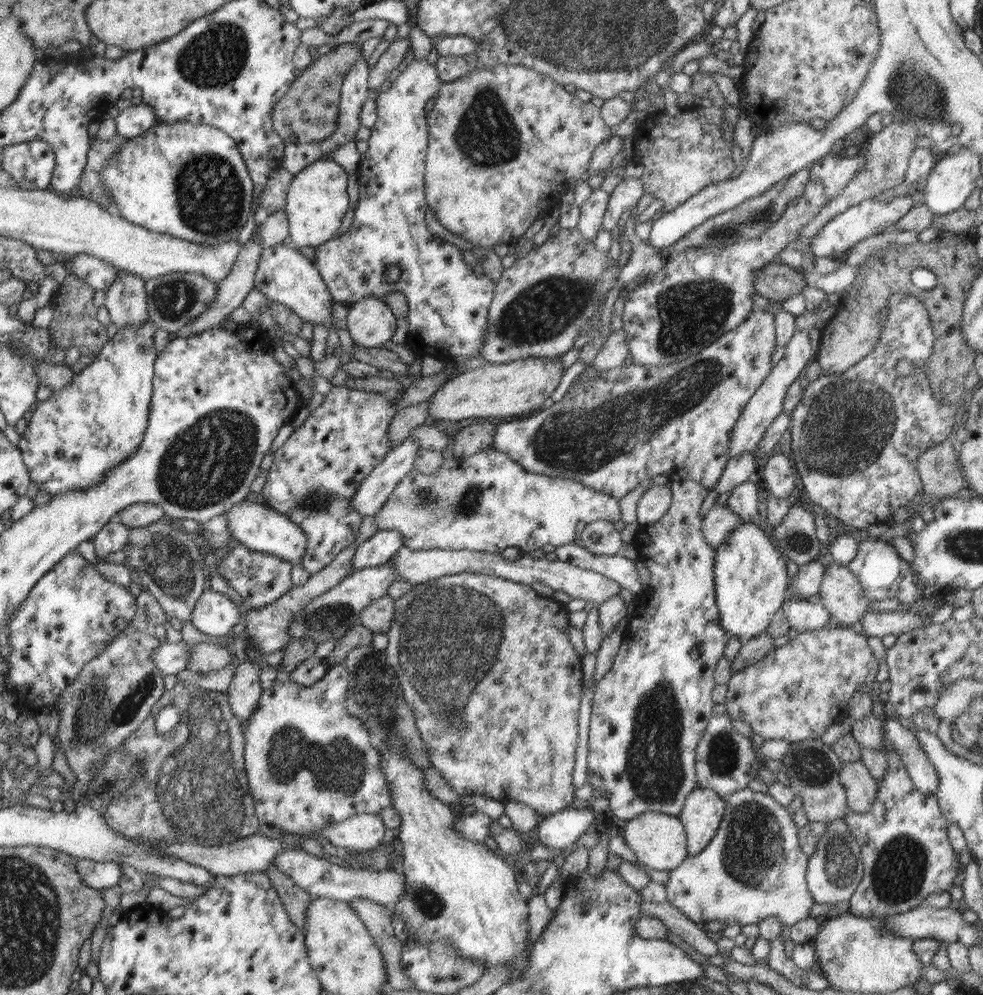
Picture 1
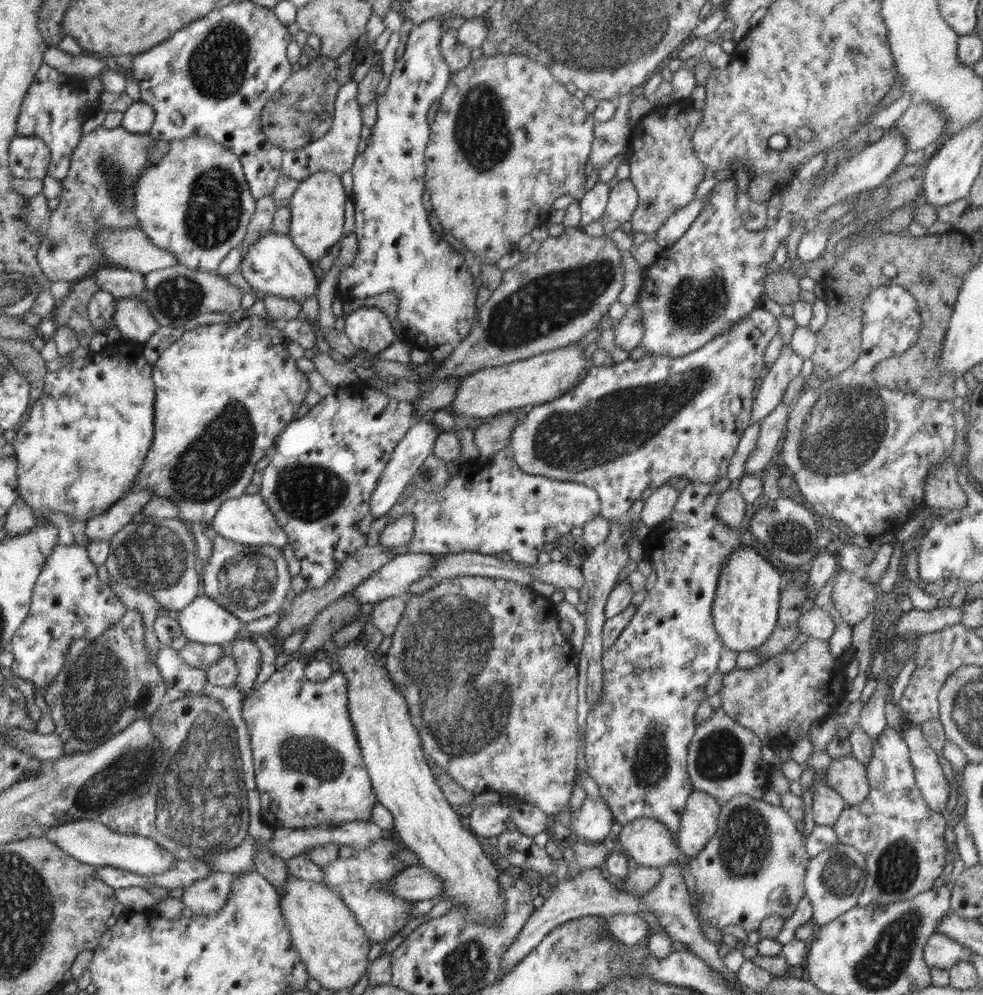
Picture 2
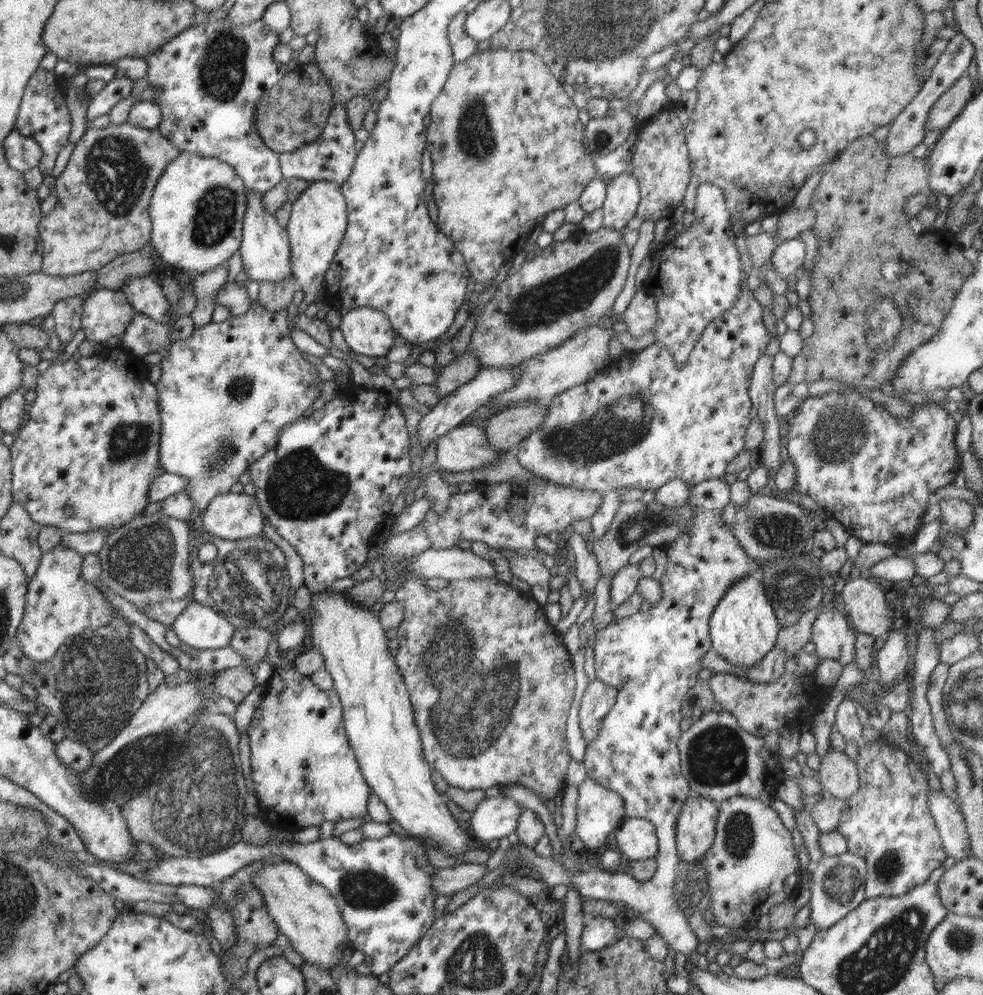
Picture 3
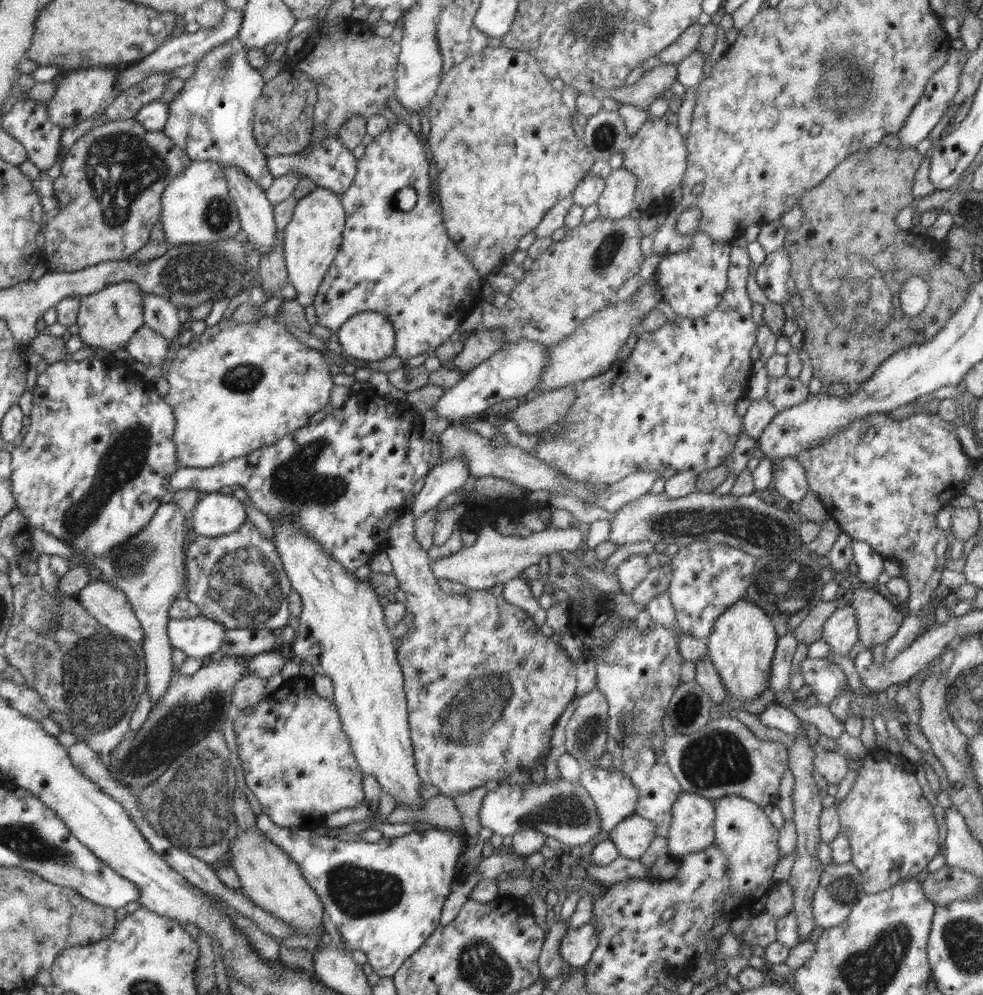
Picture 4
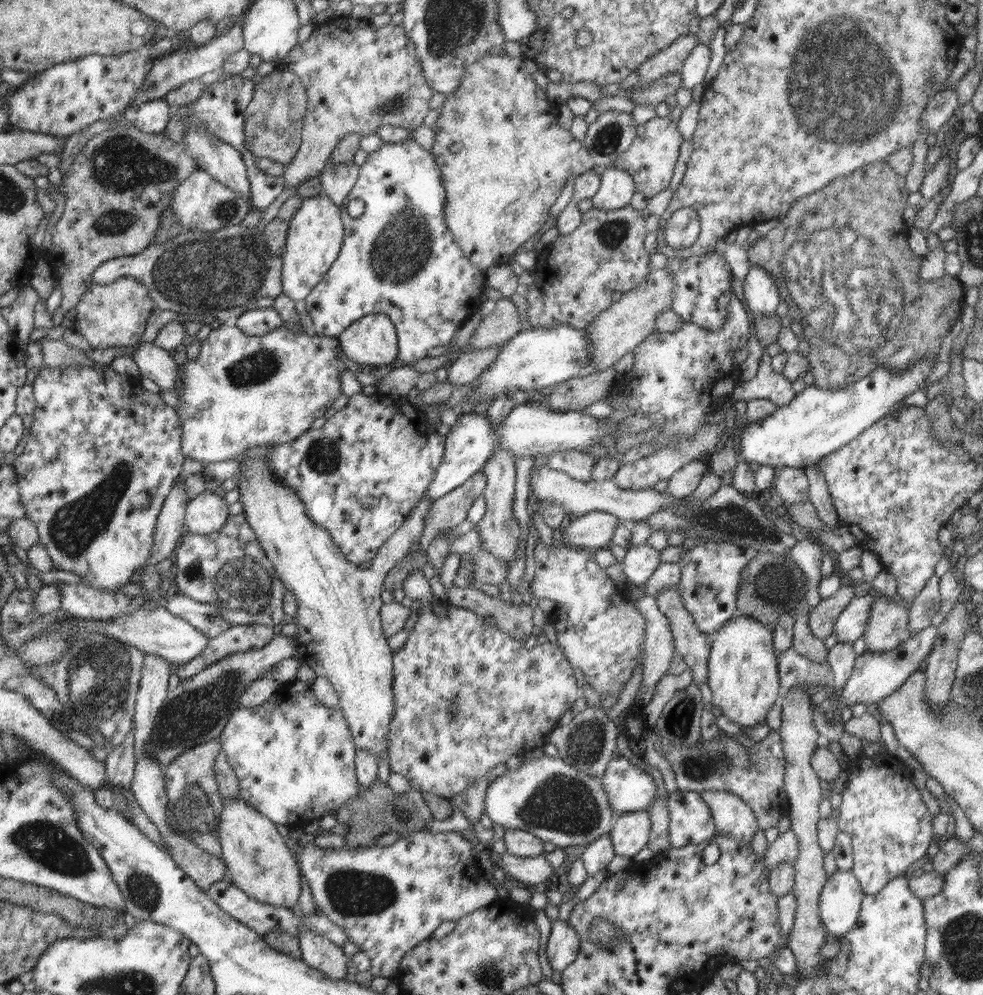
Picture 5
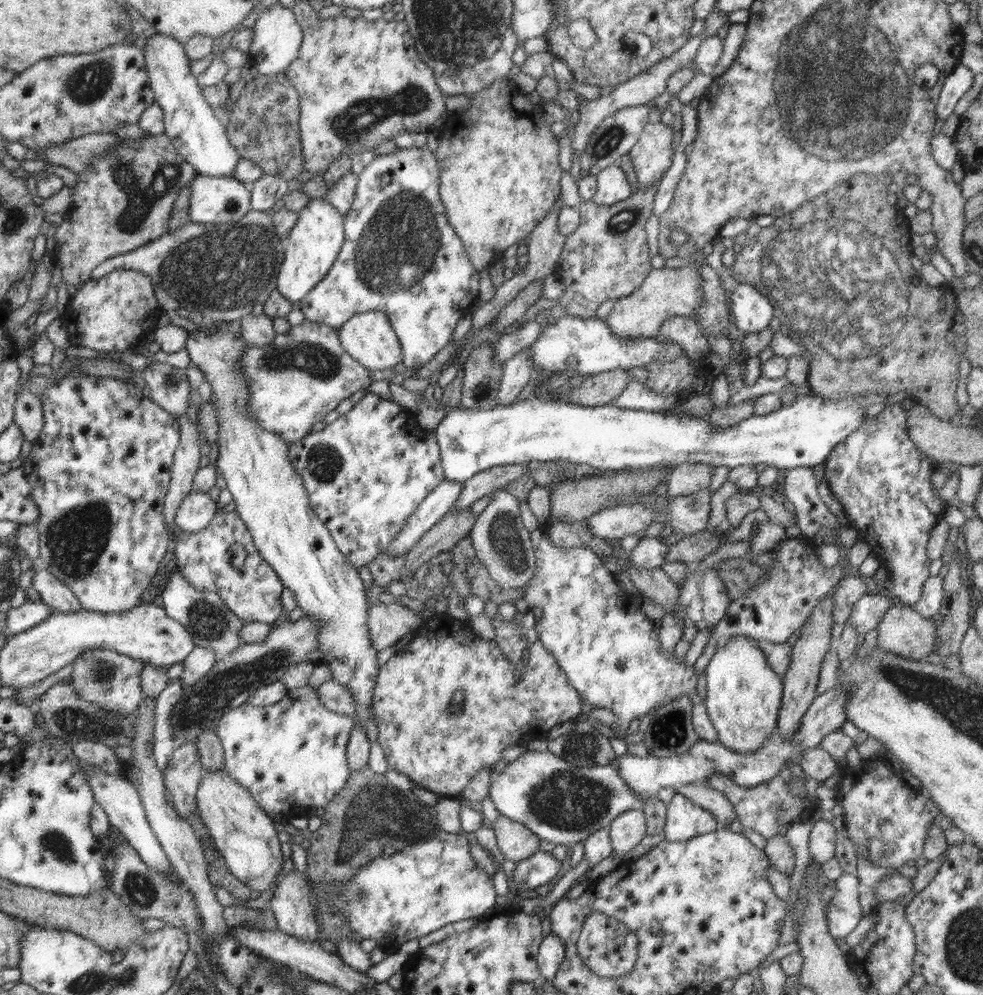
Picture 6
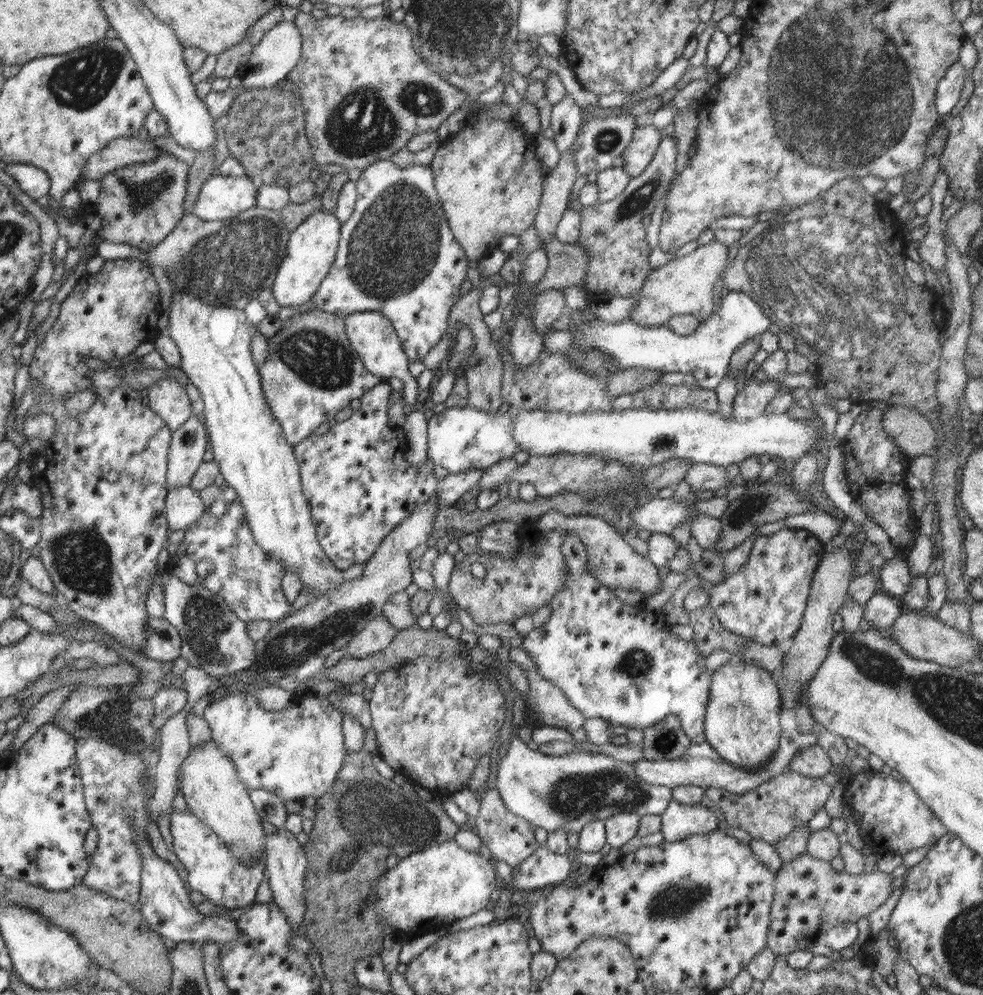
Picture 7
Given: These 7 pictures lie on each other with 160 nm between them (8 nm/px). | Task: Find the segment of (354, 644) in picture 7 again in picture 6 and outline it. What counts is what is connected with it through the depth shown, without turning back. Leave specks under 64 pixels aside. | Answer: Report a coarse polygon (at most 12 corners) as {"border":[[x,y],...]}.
{"border":[[396,602],[371,605],[370,642],[378,651],[424,623]]}

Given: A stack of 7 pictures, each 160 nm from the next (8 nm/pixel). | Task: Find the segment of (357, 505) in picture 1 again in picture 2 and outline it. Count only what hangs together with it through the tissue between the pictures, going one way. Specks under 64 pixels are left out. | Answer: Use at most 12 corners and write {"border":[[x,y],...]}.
{"border":[[413,421],[372,493],[375,518],[397,503],[433,454],[432,423]]}

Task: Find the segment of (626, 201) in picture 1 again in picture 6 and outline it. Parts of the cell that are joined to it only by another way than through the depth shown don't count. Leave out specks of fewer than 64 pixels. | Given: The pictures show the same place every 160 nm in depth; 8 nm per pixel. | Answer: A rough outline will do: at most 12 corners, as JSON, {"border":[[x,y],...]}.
{"border":[[618,164],[599,169],[595,203],[610,206],[631,196]]}

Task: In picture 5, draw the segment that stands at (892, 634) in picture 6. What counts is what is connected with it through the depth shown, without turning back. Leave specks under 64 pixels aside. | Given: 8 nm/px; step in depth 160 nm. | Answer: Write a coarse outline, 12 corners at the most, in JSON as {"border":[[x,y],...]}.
{"border":[[876,598],[866,649],[889,651],[913,635],[896,599]]}

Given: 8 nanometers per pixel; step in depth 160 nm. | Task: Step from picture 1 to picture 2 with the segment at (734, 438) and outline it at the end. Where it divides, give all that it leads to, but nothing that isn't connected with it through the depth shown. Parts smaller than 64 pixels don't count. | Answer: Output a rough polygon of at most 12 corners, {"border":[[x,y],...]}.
{"border":[[783,346],[752,404],[761,423],[801,372],[804,359]]}

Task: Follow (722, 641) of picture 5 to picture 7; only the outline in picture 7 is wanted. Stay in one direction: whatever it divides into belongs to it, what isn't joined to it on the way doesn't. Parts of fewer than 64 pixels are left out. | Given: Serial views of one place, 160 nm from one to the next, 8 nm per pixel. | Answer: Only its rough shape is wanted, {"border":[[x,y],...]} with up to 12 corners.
{"border":[[735,657],[712,672],[706,740],[738,768],[779,747],[771,673]]}

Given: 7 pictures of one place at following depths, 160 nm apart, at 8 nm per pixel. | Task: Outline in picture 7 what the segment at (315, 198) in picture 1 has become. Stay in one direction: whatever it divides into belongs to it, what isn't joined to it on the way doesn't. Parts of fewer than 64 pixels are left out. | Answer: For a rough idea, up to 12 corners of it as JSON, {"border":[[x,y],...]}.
{"border":[[313,212],[290,233],[271,286],[307,308],[335,259],[341,222]]}

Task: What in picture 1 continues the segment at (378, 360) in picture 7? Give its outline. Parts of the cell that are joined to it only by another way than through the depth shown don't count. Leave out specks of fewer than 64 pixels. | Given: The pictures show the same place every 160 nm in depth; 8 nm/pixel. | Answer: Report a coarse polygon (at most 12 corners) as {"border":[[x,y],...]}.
{"border":[[381,298],[349,306],[347,328],[354,344],[379,348],[397,322]]}

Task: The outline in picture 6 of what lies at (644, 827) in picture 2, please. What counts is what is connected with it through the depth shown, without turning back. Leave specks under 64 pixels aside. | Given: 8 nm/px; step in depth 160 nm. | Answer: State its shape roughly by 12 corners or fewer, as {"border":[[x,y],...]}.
{"border":[[642,810],[608,828],[612,849],[627,857],[647,834]]}

